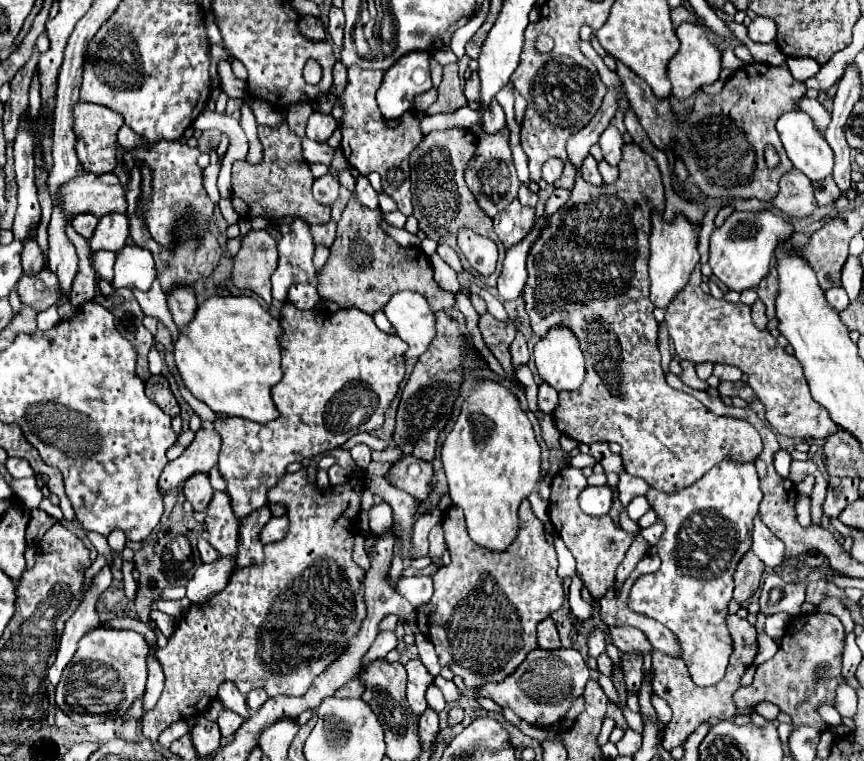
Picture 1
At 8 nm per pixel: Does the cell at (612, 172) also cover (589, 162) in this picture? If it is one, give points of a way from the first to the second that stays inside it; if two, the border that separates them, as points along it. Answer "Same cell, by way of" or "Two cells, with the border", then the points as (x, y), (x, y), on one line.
Two cells, with the border (598, 163), (598, 169), (601, 173), (601, 176), (603, 177), (604, 183)

